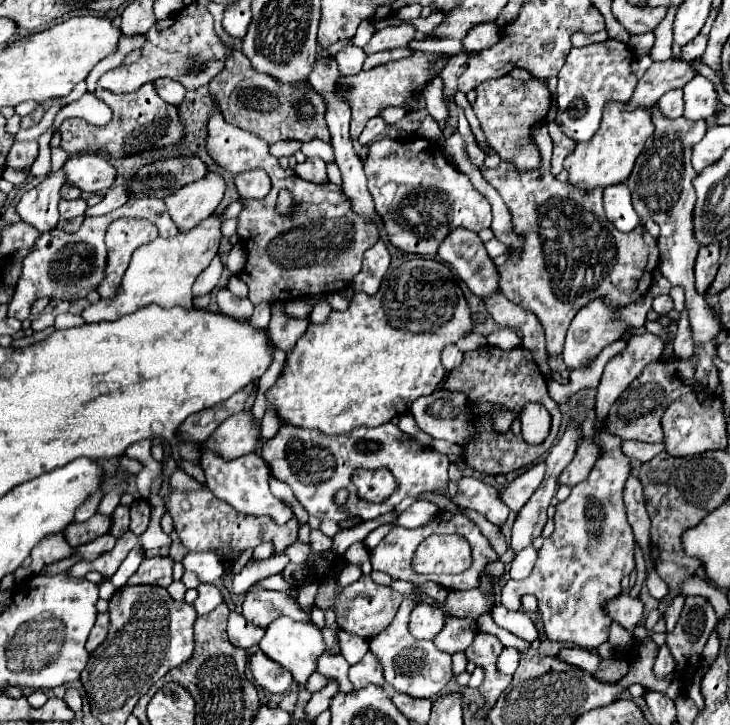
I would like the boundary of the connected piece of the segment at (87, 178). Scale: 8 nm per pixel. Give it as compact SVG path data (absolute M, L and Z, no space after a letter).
M88 153L88 155L76 155L70 157L64 167L66 183L72 187L78 187L82 193L106 193L114 179L116 169L100 155Z

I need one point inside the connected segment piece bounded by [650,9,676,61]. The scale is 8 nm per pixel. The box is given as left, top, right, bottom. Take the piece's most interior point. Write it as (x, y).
(662, 49)

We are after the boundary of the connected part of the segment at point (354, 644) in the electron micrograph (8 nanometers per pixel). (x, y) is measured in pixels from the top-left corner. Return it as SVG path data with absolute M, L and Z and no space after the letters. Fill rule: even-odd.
M338 631L338 643L340 643L340 653L344 655L344 659L354 665L358 663L364 653L368 651L368 639L362 639L362 637L352 637L350 633L346 631Z

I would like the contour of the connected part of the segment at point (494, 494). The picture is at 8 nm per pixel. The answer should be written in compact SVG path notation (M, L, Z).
M462 477L458 483L458 493L454 495L454 501L462 507L474 509L480 515L488 517L490 523L502 527L510 509L506 503L502 503L498 489L492 485L486 485L484 481L478 481L474 477Z

